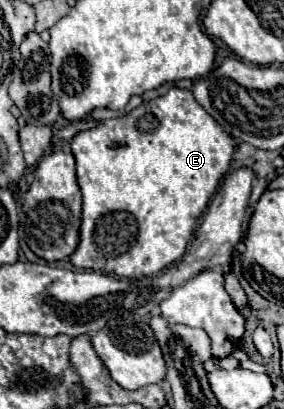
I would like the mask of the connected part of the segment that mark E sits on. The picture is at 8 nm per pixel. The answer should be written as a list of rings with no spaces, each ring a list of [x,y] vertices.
[[[171,88],[165,96],[143,102],[121,118],[101,120],[97,128],[77,132],[71,140],[71,152],[75,156],[77,184],[83,194],[83,222],[81,242],[71,256],[71,264],[121,278],[139,278],[159,274],[181,260],[199,216],[231,166],[235,150],[237,142],[233,136],[197,104],[191,90],[183,88]]]

